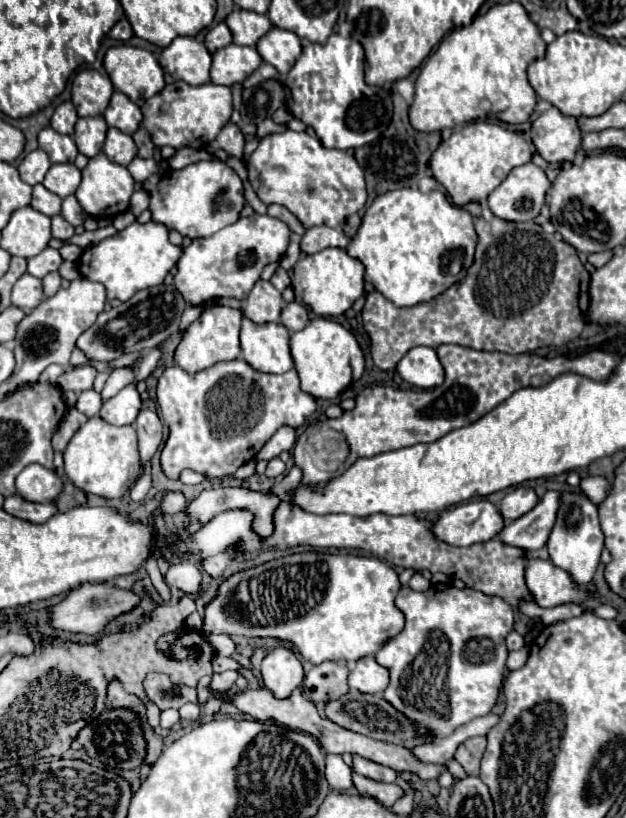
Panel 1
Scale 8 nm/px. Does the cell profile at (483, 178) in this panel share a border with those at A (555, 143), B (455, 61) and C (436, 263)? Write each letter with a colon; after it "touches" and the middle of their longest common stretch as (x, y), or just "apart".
A: touches (531, 143)
B: touches (470, 121)
C: touches (449, 198)

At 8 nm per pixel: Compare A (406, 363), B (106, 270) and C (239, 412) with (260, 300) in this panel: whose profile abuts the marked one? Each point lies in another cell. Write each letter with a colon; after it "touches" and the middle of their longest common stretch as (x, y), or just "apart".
A: apart
B: apart
C: apart

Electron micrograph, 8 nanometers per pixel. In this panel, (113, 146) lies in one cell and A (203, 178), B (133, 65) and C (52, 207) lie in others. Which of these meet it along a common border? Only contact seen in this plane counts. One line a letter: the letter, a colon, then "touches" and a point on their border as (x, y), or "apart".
A: apart
B: apart
C: apart

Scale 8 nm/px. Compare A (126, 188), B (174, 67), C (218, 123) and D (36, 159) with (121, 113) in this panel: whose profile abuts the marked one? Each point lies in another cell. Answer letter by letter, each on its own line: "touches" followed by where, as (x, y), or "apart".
A: apart
B: apart
C: touches (142, 114)
D: apart

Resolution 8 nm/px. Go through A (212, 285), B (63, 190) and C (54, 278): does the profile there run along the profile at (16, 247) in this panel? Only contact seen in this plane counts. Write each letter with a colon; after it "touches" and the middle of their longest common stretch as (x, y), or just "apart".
A: apart
B: apart
C: apart

